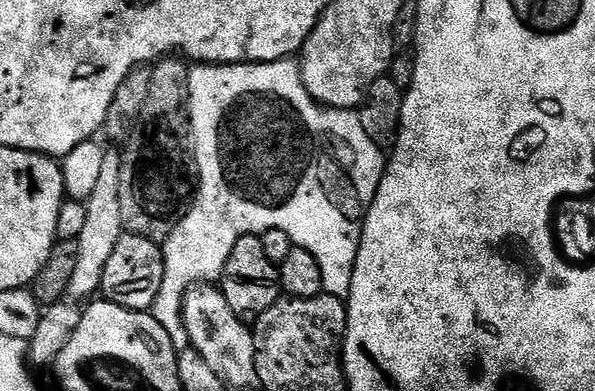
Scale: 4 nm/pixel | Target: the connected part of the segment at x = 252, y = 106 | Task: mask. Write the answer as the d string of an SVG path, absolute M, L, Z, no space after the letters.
M277 62L275 64L200 64L193 67L188 74L188 118L192 121L192 146L194 149L194 163L198 177L196 190L196 202L186 215L180 219L180 225L163 241L164 250L164 273L162 282L164 288L158 290L158 298L154 298L150 309L152 317L170 334L170 342L177 350L189 347L186 326L184 325L184 296L193 286L219 281L224 275L224 267L230 258L230 250L234 250L234 242L246 234L263 234L274 230L283 230L292 239L297 248L304 248L310 254L314 254L319 269L322 270L322 282L324 292L329 296L347 301L350 294L350 282L354 278L354 262L358 258L360 239L364 229L364 219L370 210L370 206L376 197L378 186L384 177L386 156L381 145L376 144L366 134L362 127L359 111L350 108L325 108L318 103L306 90L302 82L300 65L296 62Z

